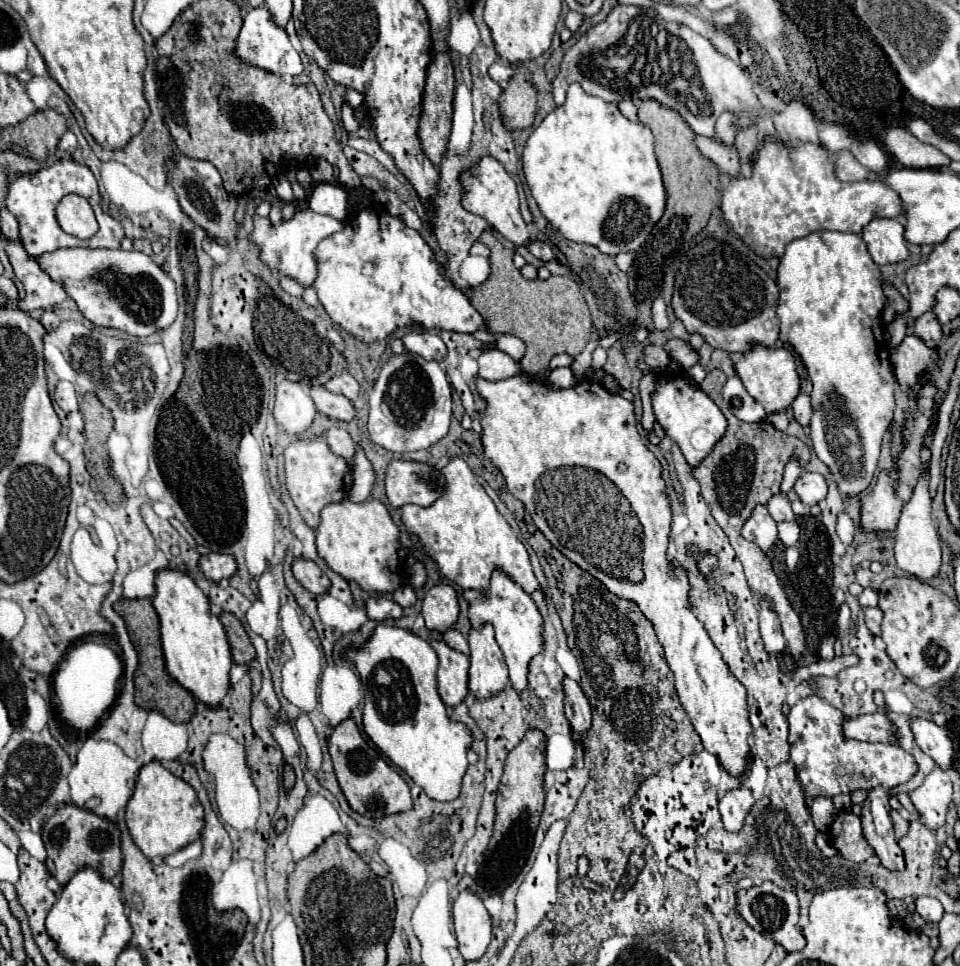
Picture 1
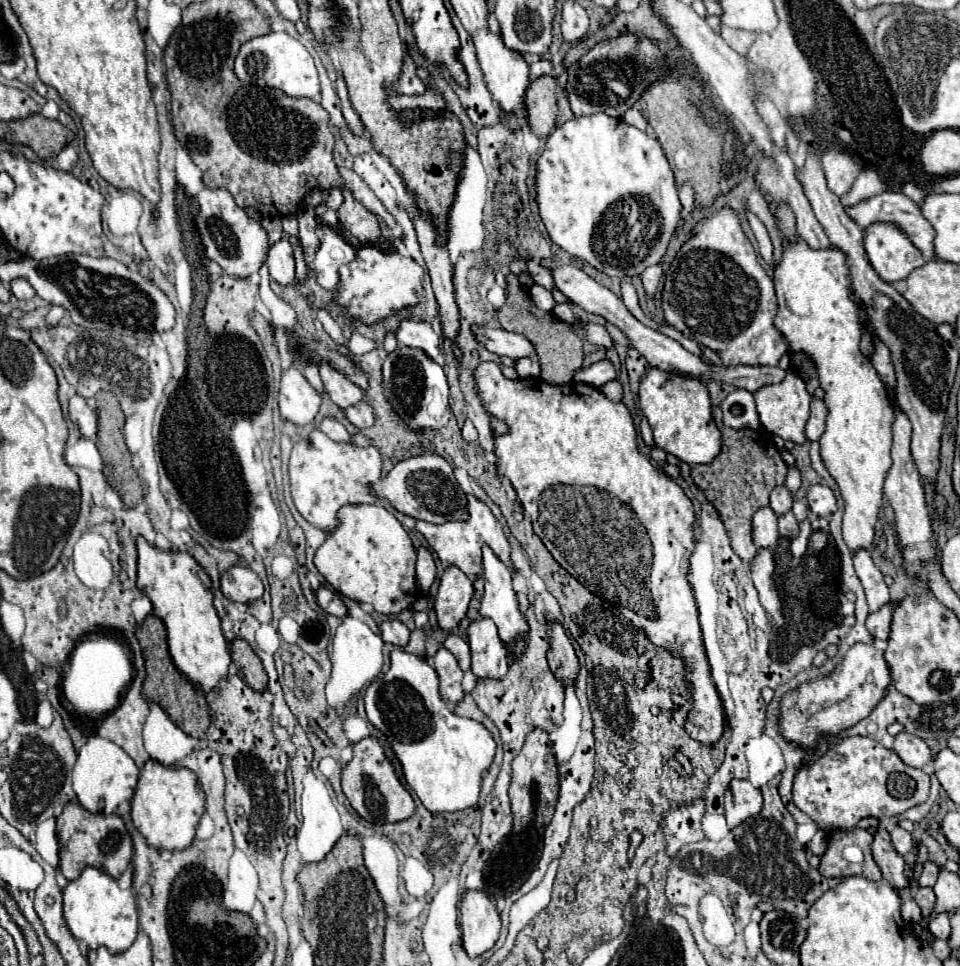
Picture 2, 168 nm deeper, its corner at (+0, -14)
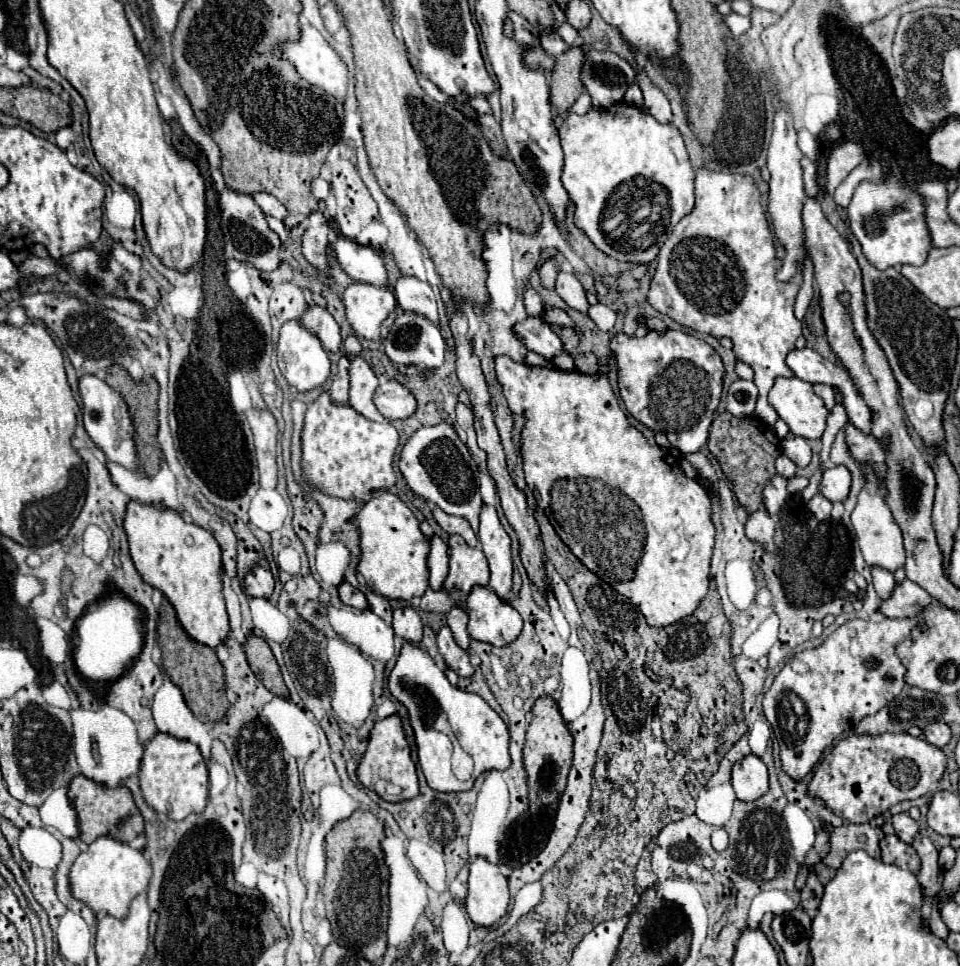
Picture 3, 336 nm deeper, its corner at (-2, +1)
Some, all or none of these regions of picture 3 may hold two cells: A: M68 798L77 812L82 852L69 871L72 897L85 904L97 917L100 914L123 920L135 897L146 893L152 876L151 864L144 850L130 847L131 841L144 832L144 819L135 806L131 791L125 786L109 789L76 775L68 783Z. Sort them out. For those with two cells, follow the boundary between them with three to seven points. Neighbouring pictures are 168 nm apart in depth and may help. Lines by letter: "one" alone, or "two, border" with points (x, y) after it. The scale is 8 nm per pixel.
A: two, border (128, 844), (112, 836), (105, 835), (99, 836), (89, 844), (83, 845)

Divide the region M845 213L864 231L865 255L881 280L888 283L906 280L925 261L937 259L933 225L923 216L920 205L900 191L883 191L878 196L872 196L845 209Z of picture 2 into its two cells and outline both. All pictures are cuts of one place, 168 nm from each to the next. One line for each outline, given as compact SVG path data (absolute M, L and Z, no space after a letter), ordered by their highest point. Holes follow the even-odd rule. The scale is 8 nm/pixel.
M883 191L883 193L878 196L872 196L870 199L862 200L859 204L845 209L845 213L847 213L849 219L855 221L862 230L867 229L873 222L890 222L897 224L897 227L906 233L909 240L913 242L913 245L925 256L926 261L937 259L934 247L936 232L933 229L933 225L923 216L920 205L900 191Z
M873 222L863 231L865 255L881 280L906 280L913 270L925 264L925 256L897 224Z

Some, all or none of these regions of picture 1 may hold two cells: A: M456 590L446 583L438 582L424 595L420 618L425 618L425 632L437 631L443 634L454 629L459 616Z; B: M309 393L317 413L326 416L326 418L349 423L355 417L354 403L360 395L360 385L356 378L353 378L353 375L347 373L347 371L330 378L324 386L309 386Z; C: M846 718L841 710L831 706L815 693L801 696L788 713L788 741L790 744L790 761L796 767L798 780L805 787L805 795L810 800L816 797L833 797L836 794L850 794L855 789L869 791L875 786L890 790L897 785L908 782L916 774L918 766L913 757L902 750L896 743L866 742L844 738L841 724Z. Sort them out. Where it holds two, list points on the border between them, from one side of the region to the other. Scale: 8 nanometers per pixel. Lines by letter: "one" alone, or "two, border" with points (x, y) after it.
A: one
B: two, border (323, 387), (344, 395), (353, 403)
C: one

